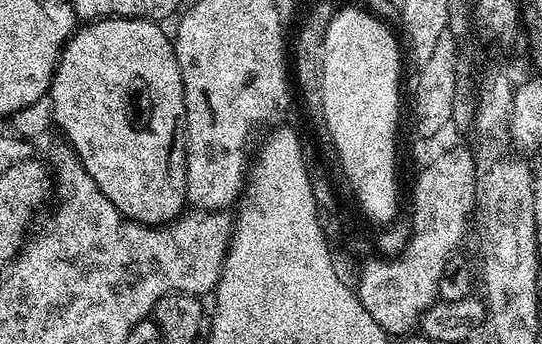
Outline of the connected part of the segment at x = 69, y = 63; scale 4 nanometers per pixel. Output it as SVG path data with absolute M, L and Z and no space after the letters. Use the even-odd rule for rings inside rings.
M99 18L91 21L89 24L83 25L83 28L75 29L71 34L70 39L62 47L62 55L58 58L58 66L54 69L54 79L50 82L49 98L52 104L52 118L53 125L62 129L62 134L65 141L68 143L71 150L73 150L75 156L80 160L80 164L84 164L84 168L88 172L88 176L92 180L96 180L96 184L100 188L100 192L104 192L104 196L108 196L108 200L112 200L112 204L118 211L125 216L125 218L131 218L134 222L142 222L145 226L161 226L168 222L173 222L175 218L179 217L183 213L184 207L187 205L186 200L186 113L184 112L184 84L182 83L182 77L180 76L180 64L176 60L176 52L174 51L174 43L169 33L165 34L161 30L157 21L149 18Z

